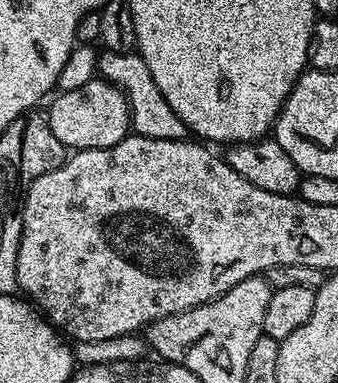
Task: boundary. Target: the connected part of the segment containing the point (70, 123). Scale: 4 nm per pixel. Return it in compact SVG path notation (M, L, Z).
M94 76L83 87L57 96L47 109L49 127L70 151L111 148L130 133L129 102L120 86Z

